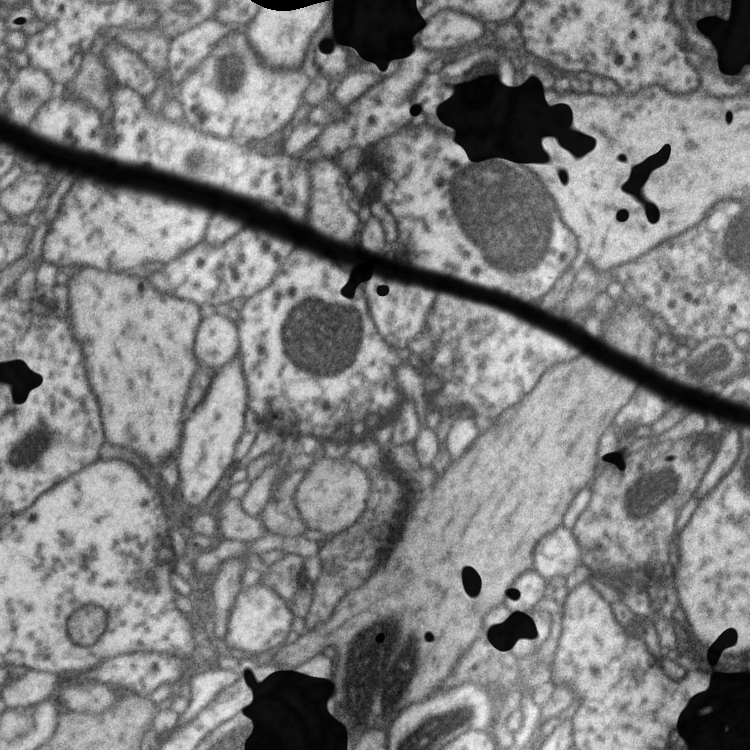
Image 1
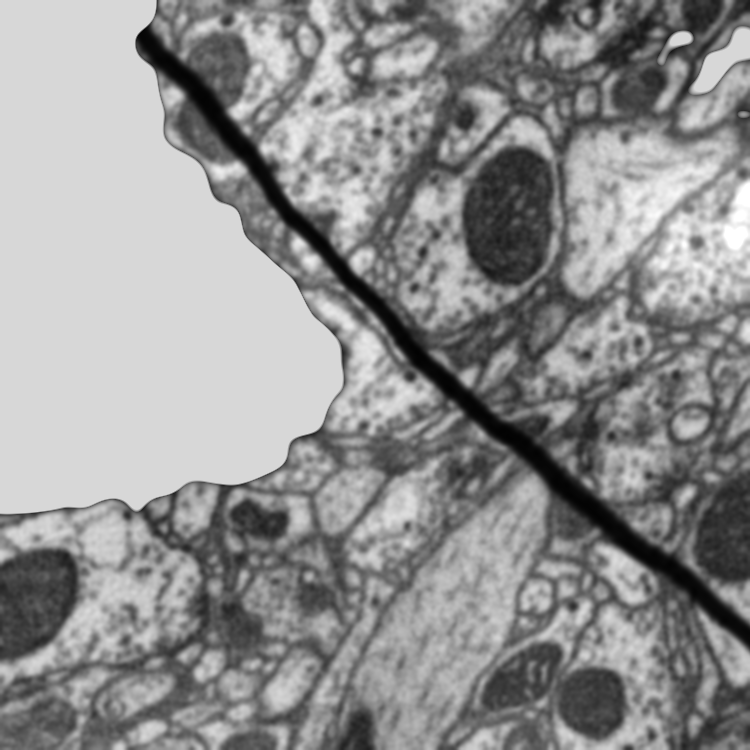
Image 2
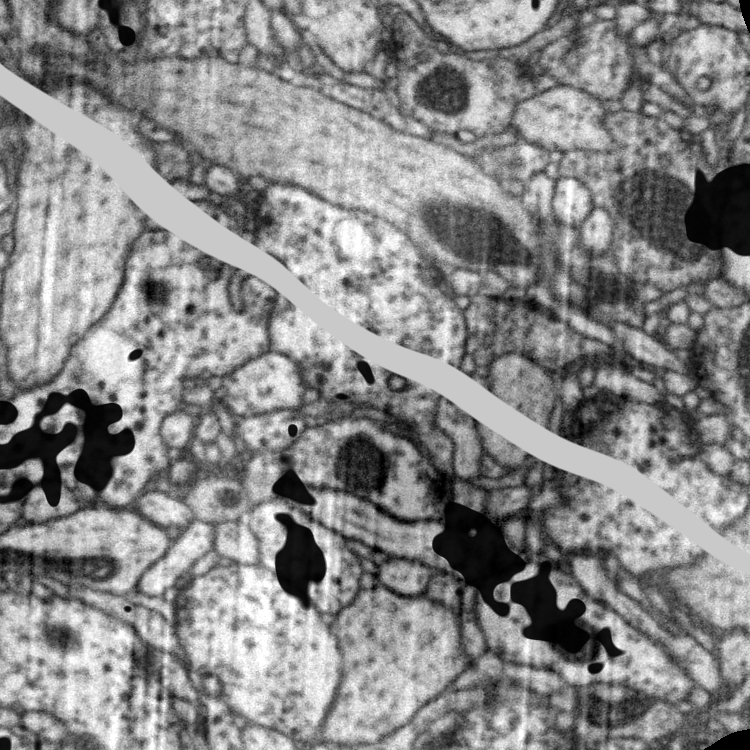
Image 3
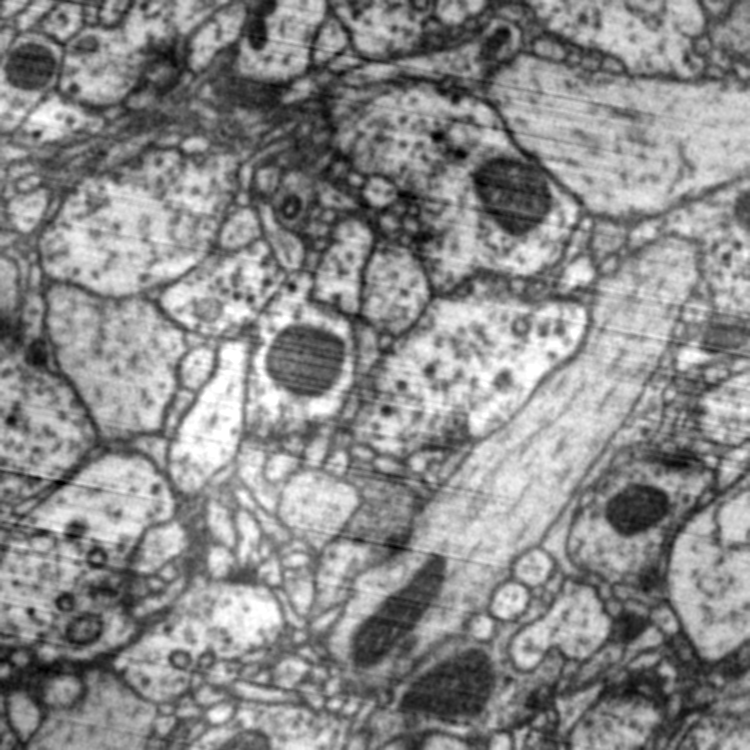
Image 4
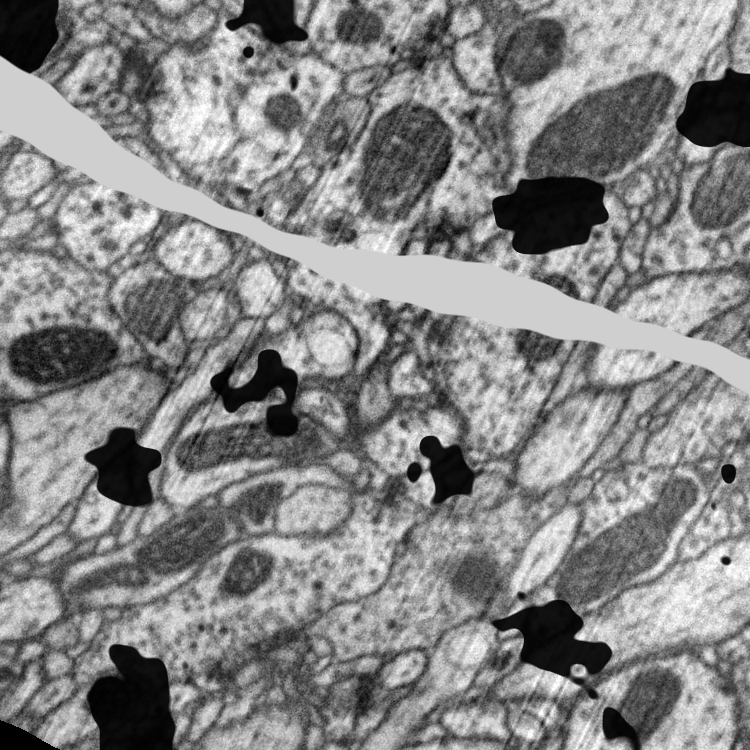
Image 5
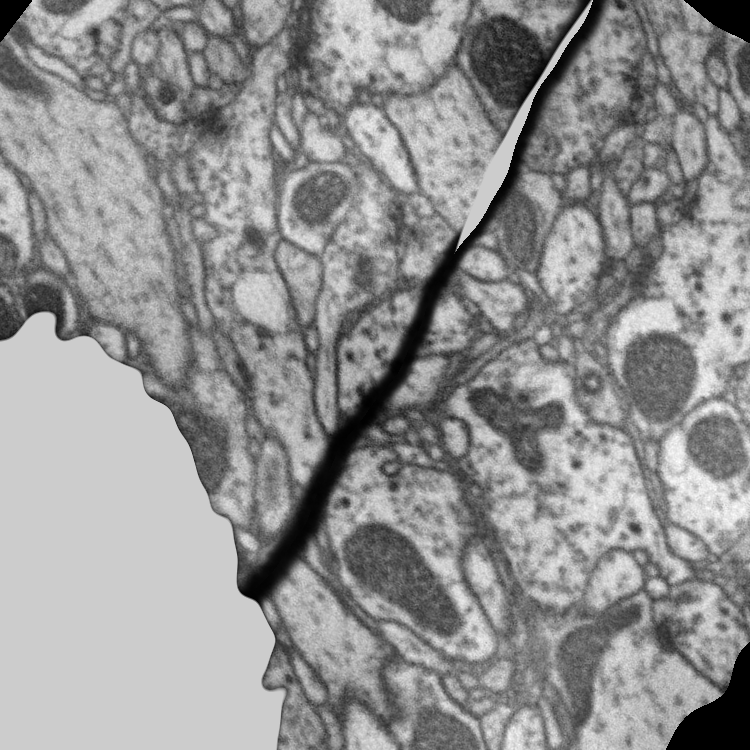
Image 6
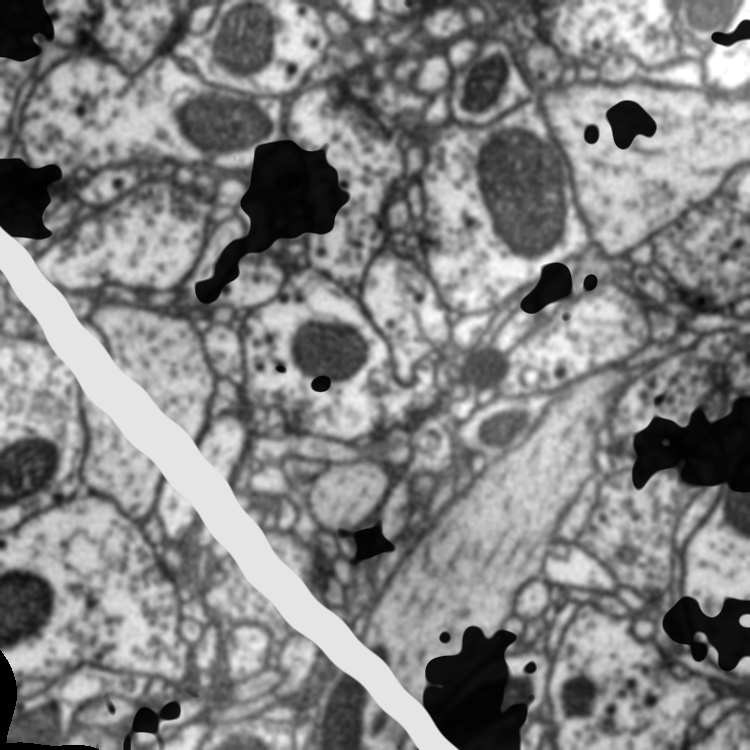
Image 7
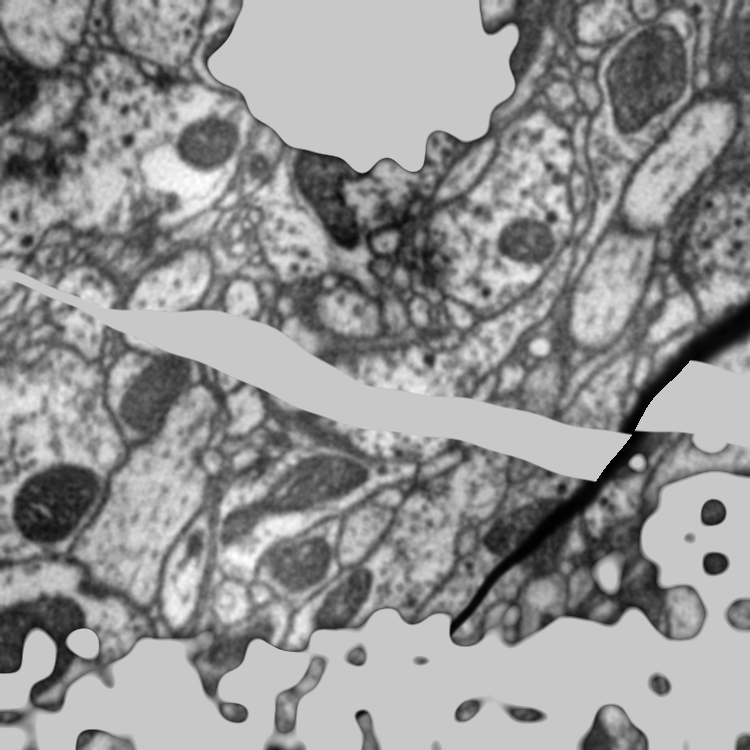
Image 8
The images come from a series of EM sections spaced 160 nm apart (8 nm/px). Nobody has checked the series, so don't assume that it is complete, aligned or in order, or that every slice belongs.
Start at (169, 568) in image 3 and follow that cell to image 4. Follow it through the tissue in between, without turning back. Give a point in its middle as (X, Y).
(290, 246)

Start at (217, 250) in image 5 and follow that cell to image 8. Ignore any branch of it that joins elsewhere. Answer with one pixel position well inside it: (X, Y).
(168, 290)

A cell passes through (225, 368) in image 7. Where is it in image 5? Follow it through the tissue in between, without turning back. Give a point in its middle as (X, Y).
(261, 293)

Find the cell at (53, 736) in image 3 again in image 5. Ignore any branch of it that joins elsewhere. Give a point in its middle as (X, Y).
(378, 8)

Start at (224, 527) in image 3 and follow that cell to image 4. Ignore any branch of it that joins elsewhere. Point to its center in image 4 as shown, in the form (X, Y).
(244, 227)

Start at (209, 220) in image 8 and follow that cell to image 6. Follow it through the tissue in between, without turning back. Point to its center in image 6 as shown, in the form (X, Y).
(613, 214)

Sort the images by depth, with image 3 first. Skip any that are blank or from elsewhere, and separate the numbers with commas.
3, 4, 1, 7, 2, 6, 8, 5

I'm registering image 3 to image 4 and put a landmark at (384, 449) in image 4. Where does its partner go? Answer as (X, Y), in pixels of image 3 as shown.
(453, 338)

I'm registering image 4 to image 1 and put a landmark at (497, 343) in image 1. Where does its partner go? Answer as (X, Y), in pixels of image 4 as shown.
(488, 365)

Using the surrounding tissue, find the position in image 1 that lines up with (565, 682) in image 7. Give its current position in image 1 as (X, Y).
(561, 680)

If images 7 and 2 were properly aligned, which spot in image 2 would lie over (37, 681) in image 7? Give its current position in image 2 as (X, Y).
(44, 674)

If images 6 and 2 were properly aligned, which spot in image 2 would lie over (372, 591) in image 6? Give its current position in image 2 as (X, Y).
(537, 240)

